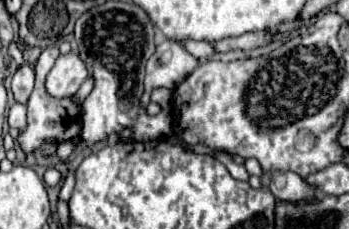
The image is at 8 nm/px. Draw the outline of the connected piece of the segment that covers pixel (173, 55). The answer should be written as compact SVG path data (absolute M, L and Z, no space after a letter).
M165 40L163 44L157 46L155 54L147 62L147 76L145 76L145 94L140 99L140 105L146 108L150 103L150 95L155 88L169 88L173 90L183 82L199 60L191 56L183 44Z

